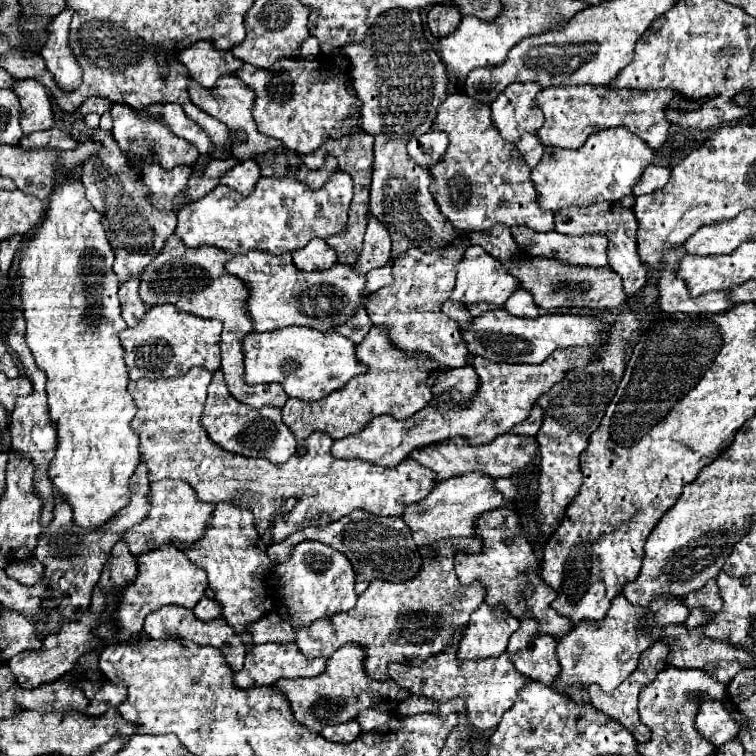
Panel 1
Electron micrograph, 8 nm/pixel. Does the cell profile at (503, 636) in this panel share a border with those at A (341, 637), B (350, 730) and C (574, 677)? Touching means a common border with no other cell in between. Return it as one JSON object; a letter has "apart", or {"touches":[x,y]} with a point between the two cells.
{"A":{"touches":[470,617]},"B":"apart","C":"apart"}

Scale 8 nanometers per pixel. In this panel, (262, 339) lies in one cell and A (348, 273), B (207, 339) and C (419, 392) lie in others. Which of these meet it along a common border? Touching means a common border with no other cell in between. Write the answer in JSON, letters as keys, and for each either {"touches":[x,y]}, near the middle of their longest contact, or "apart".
{"A":{"touches":[295,325]},"B":"apart","C":{"touches":[337,388]}}

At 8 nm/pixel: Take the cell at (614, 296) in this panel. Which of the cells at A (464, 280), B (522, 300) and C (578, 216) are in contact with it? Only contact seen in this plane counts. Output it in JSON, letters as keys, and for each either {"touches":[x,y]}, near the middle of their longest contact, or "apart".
{"A":{"touches":[514,276]},"B":{"touches":[531,295]},"C":{"touches":[621,281]}}

